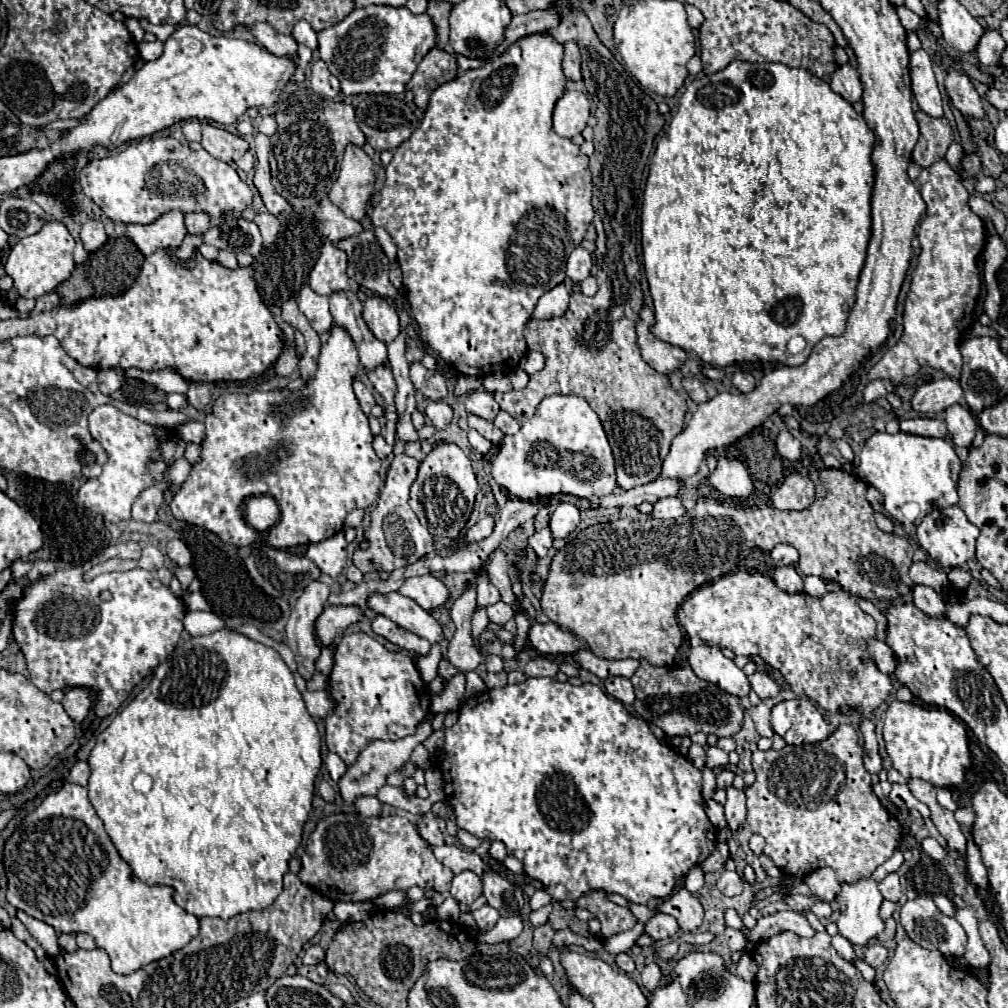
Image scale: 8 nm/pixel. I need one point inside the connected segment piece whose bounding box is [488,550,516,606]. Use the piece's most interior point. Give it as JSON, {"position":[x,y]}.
{"position":[497,568]}

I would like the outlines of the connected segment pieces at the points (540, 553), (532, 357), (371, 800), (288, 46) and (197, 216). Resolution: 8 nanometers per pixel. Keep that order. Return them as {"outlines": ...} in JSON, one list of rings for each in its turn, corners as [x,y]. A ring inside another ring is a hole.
{"outlines":[[[[548,528],[536,530],[536,532],[528,538],[528,548],[530,548],[538,558],[544,558],[546,552],[550,550],[550,546],[552,546],[552,536],[550,536],[550,530],[548,530]]],[[[528,352],[528,354],[524,356],[522,368],[524,368],[528,374],[538,372],[542,366],[544,366],[544,358],[542,358],[542,354],[538,354],[538,352]]],[[[358,796],[354,800],[354,806],[356,806],[358,814],[362,814],[362,816],[378,816],[380,808],[382,808],[382,804],[376,796]]],[[[256,22],[252,26],[248,26],[248,32],[252,32],[258,42],[272,54],[276,56],[288,56],[288,54],[296,54],[296,40],[292,36],[282,36],[278,34],[268,22]]],[[[206,212],[186,214],[186,228],[190,234],[204,234],[210,228],[210,216]]]]}

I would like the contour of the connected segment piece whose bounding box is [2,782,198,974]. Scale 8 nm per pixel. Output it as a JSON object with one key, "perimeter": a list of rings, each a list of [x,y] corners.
{"perimeter":[[[66,782],[50,792],[36,810],[28,812],[6,840],[2,864],[8,878],[6,900],[16,910],[50,924],[58,936],[78,932],[90,934],[96,946],[106,950],[112,960],[112,970],[118,974],[132,974],[150,962],[166,958],[184,948],[198,934],[198,918],[174,904],[172,888],[148,886],[130,878],[130,868],[118,856],[102,820],[88,802],[88,790],[84,786]]]}

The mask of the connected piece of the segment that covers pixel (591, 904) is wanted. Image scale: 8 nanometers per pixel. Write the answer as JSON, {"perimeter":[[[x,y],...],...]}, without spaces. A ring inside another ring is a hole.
{"perimeter":[[[592,890],[592,892],[582,895],[577,900],[576,906],[589,910],[600,920],[602,928],[600,928],[598,938],[602,938],[602,940],[606,940],[618,932],[630,930],[636,924],[634,914],[628,908],[612,904],[608,900],[607,893],[602,890]]]}

